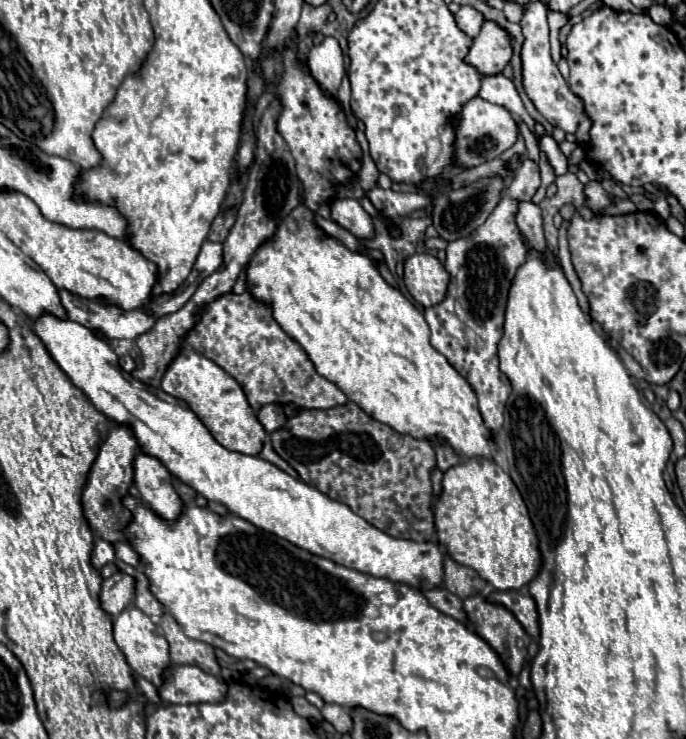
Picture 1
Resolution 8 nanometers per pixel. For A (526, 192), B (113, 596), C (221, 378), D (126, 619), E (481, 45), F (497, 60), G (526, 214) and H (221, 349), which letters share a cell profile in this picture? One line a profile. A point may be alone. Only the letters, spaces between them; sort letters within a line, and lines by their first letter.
A
B
C
D
E F
G
H

